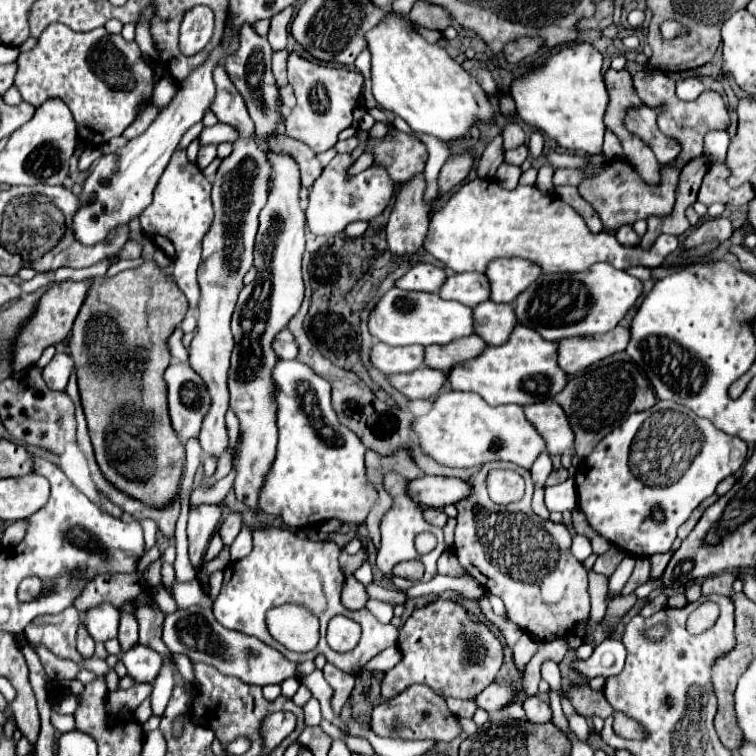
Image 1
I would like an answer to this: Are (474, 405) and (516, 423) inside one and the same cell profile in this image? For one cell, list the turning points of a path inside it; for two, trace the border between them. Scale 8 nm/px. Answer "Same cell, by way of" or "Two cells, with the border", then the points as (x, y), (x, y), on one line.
Same cell, by way of (495, 421)

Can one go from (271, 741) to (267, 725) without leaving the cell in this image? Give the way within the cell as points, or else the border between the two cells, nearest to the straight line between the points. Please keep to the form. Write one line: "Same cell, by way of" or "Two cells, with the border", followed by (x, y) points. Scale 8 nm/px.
Same cell, by way of (271, 733)

